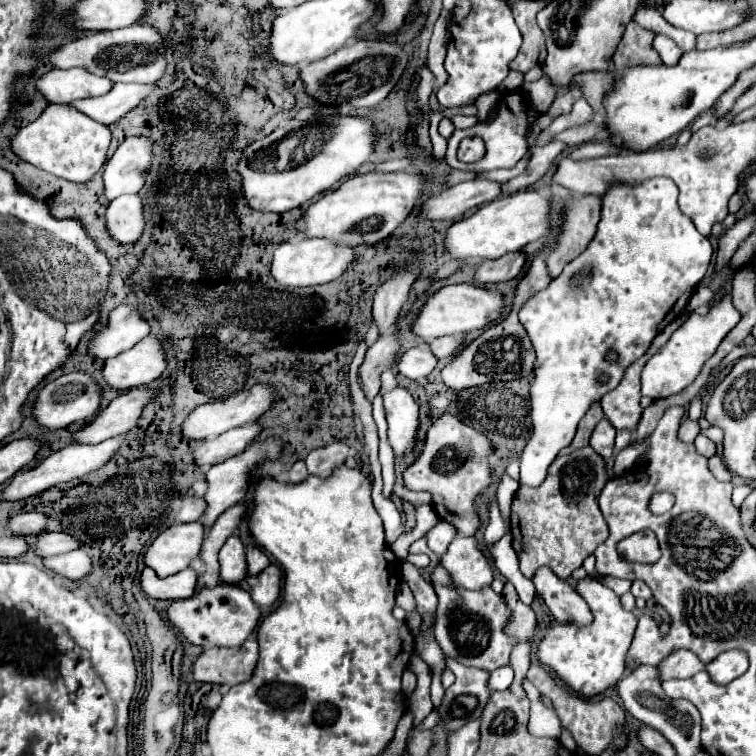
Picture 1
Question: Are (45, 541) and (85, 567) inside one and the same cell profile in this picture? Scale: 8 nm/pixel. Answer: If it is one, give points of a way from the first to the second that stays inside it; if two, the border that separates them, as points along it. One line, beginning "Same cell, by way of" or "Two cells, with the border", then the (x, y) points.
Two cells, with the border (43, 558), (53, 557), (56, 555), (63, 555), (64, 553), (83, 548)

